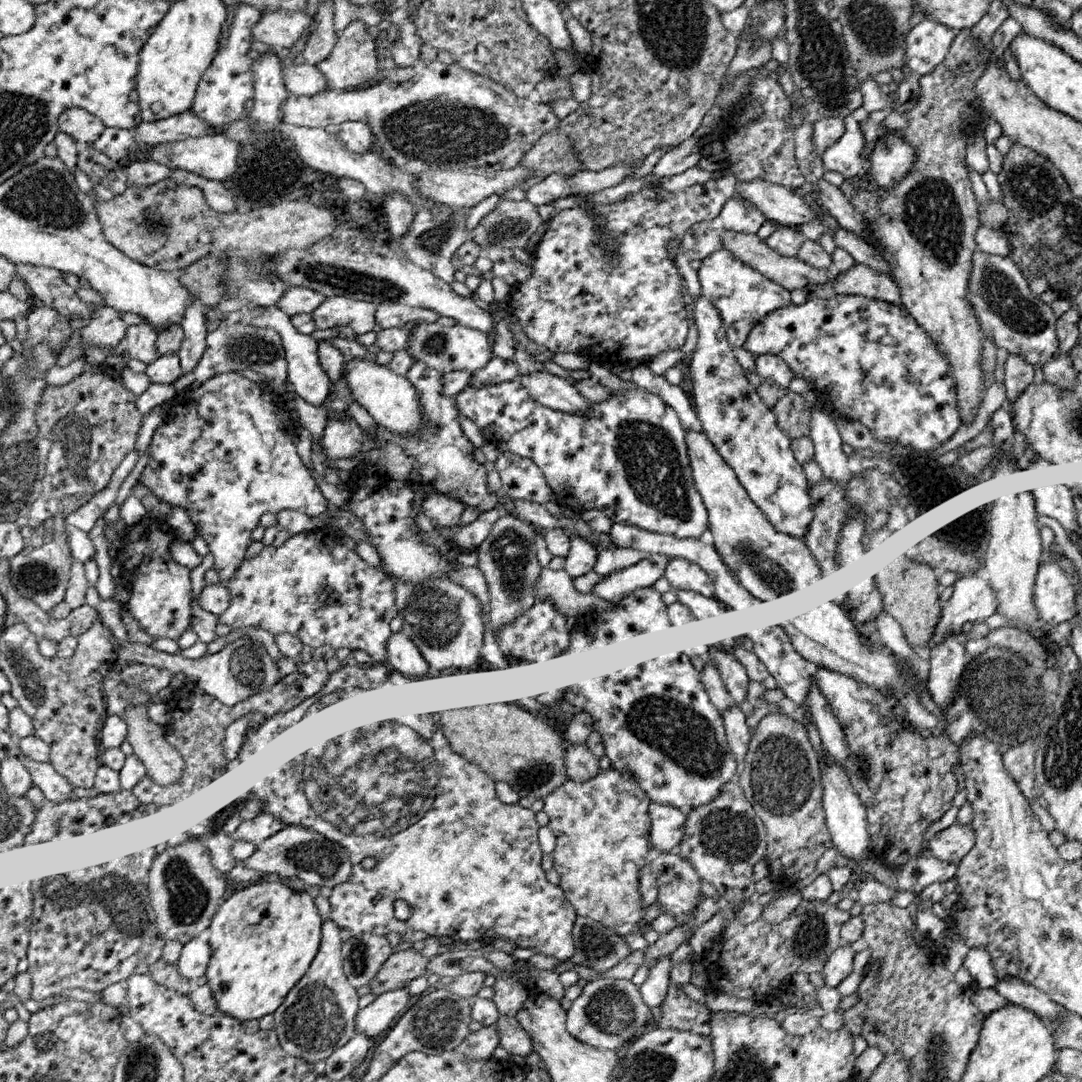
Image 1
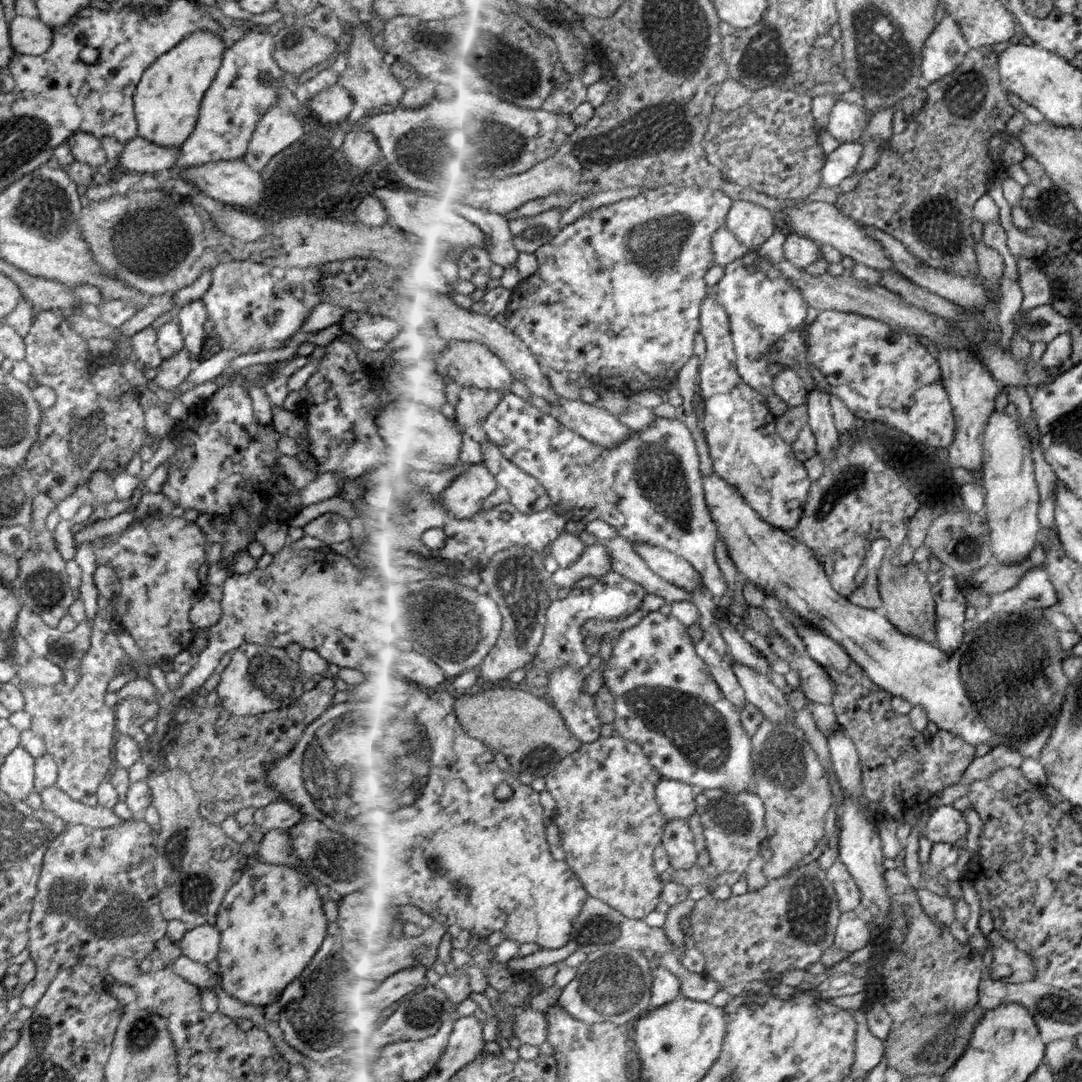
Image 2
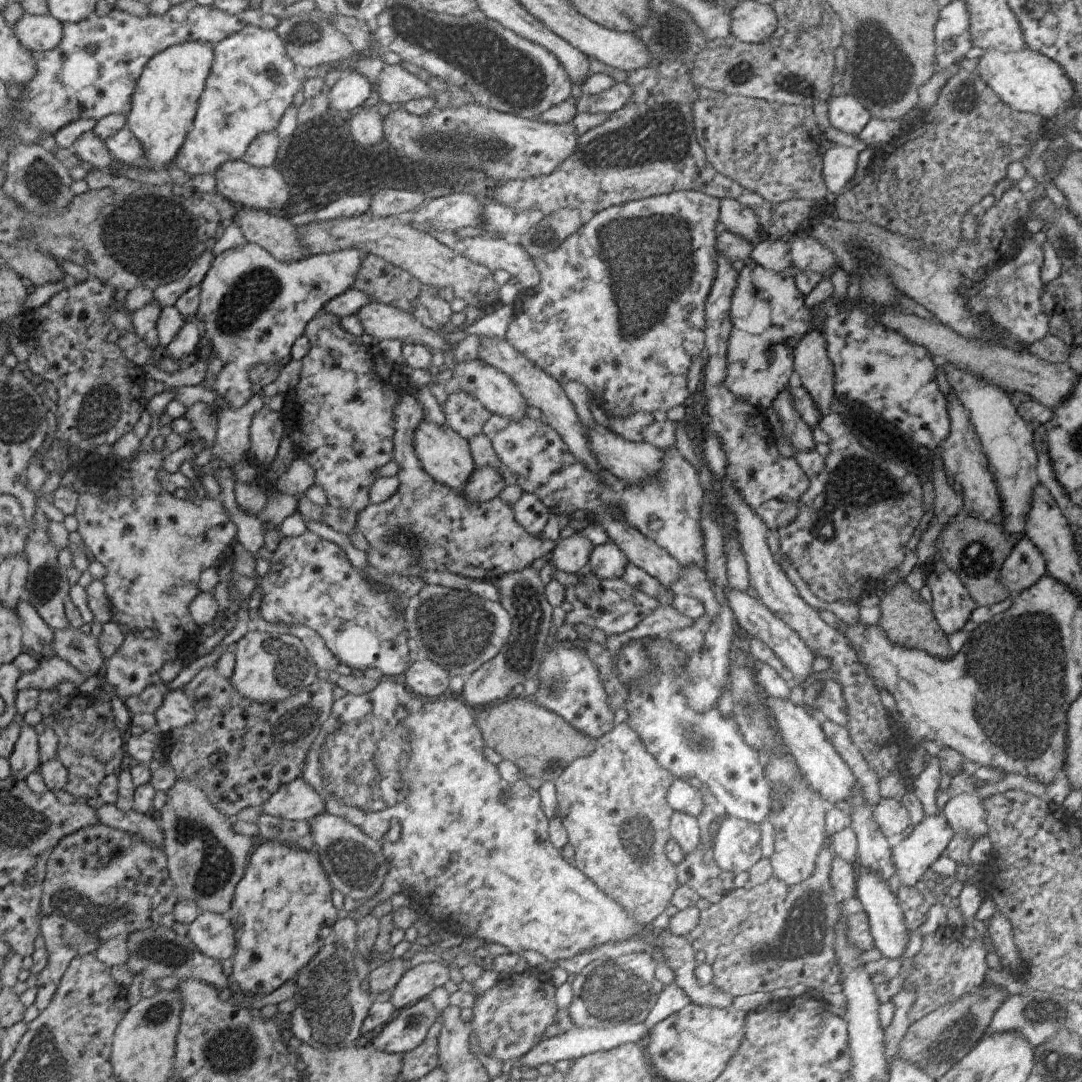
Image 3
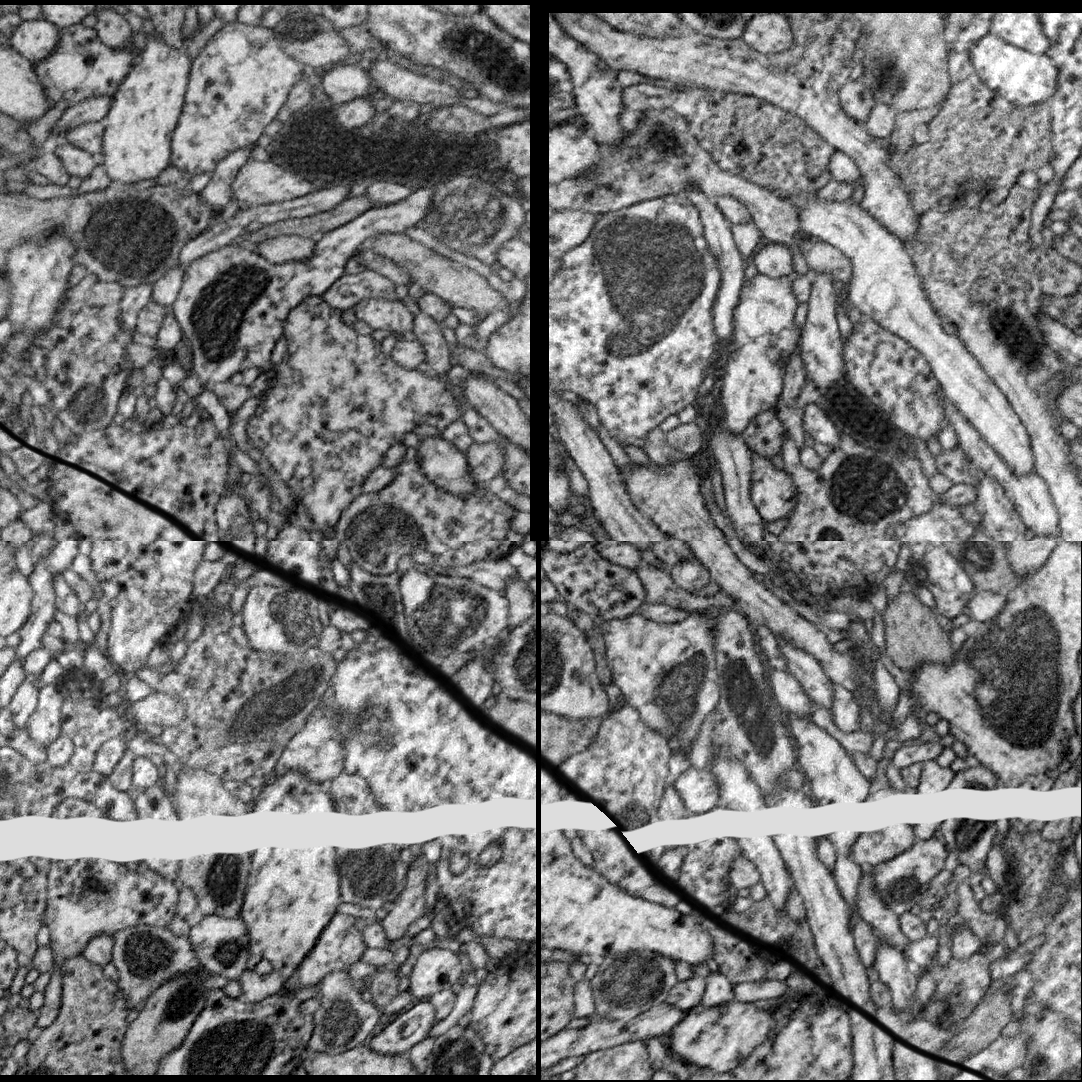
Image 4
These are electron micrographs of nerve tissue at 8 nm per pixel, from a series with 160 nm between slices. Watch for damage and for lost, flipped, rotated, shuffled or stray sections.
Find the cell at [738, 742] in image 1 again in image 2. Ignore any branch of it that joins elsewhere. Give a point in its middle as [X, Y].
[722, 671]

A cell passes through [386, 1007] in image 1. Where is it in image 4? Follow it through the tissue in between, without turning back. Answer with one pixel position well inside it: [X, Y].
[437, 971]

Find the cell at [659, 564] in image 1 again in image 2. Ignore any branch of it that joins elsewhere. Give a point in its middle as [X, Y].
[614, 598]

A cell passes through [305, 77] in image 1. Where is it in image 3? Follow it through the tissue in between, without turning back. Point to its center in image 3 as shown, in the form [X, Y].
[353, 90]

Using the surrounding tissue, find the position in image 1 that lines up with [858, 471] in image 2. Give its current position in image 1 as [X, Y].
[853, 465]

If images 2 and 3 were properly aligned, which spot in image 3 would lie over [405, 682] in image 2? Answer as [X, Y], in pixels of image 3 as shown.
[407, 689]

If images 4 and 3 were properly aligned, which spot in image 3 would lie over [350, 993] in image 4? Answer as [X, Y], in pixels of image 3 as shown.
[350, 991]

